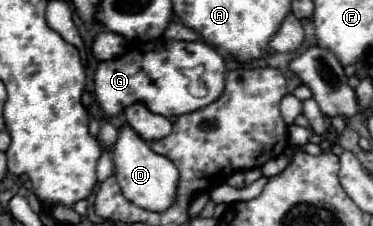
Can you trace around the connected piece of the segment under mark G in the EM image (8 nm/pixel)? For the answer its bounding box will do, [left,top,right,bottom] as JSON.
[94,39,226,117]

